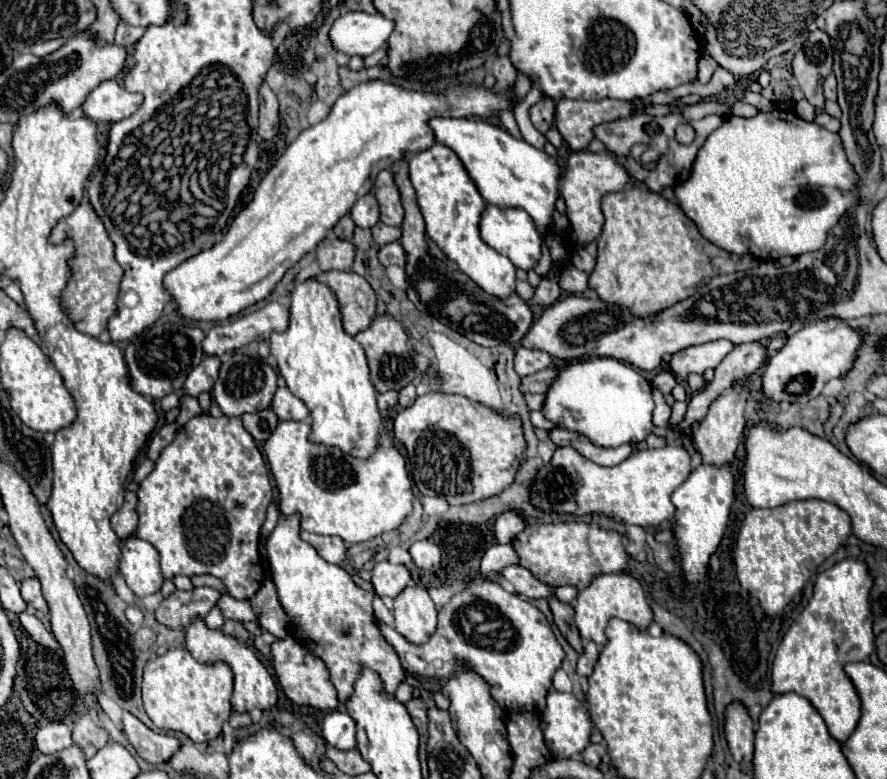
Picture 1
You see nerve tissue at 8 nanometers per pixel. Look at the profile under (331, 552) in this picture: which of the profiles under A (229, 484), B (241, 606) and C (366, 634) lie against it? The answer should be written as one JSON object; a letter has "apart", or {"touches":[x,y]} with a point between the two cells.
{"A":"apart","B":"apart","C":{"touches":[316,550]}}

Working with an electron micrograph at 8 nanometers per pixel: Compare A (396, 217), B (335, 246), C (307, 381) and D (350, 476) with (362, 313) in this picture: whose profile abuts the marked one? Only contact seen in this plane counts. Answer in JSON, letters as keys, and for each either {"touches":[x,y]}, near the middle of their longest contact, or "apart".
{"A":"apart","B":{"touches":[336,269]},"C":{"touches":[338,305]},"D":"apart"}

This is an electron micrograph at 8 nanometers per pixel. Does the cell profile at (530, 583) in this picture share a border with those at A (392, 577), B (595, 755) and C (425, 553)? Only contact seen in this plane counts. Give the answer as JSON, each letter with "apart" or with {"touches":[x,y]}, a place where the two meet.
{"A":"apart","B":"apart","C":"apart"}

